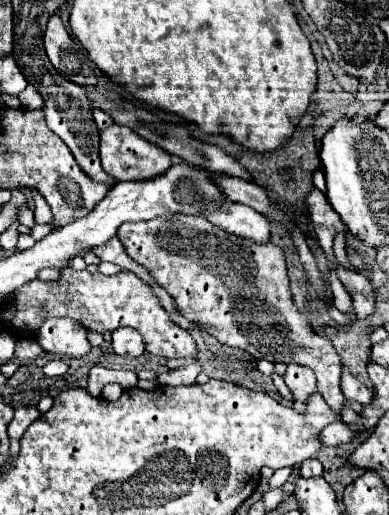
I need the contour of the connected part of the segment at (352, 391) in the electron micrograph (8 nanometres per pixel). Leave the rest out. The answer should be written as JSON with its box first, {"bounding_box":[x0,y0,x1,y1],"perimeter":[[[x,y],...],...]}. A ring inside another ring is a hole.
{"bounding_box":[341,372,373,406],"perimeter":[[[349,372],[341,374],[341,386],[343,386],[343,394],[347,400],[355,400],[361,406],[369,406],[369,402],[373,402],[373,394],[371,390],[367,390],[357,378],[353,378]]]}

